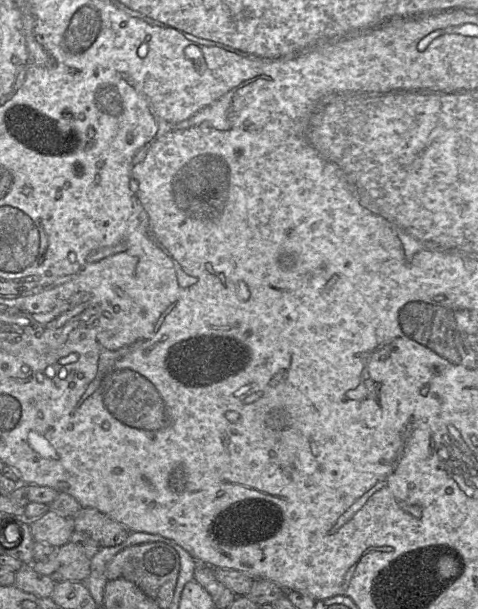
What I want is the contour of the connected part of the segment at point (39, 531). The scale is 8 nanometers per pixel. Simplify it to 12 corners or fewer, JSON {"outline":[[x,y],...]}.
{"outline":[[48,511],[30,520],[35,541],[59,548],[75,531],[73,518]]}

